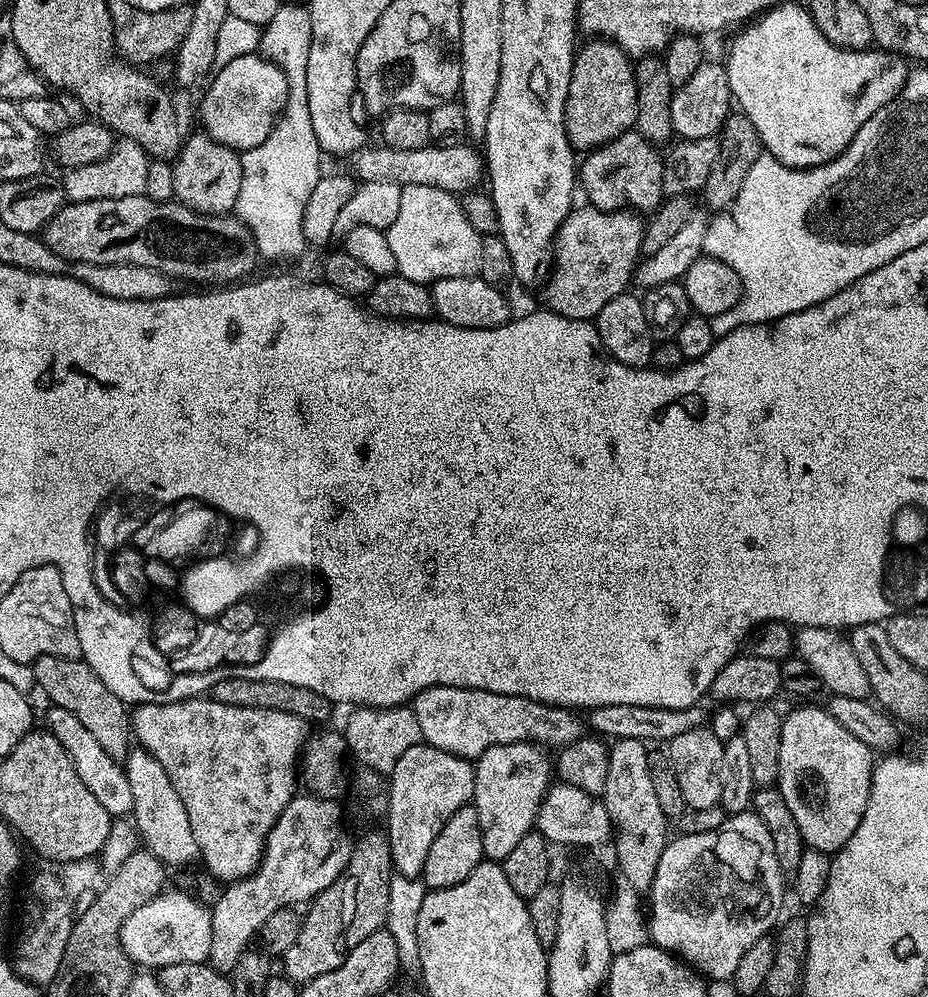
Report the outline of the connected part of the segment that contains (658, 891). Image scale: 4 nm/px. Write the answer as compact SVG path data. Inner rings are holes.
M752 810L729 815L713 832L677 837L677 840L676 837L669 839L662 850L654 882L646 893L646 919L651 943L675 954L709 981L732 980L742 962L742 954L746 954L754 942L769 935L781 919L786 875L774 852L774 840L766 823Z

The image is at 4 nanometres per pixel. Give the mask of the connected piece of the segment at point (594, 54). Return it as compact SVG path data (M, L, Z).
M592 38L589 44L581 43L575 53L571 69L568 73L568 97L564 111L564 125L568 140L577 153L587 154L593 148L601 148L614 138L629 131L635 125L638 110L638 94L636 93L636 70L628 53L621 50L613 40Z

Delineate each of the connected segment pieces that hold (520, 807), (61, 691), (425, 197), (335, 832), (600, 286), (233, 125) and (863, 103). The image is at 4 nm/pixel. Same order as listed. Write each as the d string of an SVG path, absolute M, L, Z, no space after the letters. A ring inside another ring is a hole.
M506 743L491 747L475 757L474 767L476 773L471 805L478 814L478 826L482 826L482 850L489 861L502 862L506 854L510 854L510 850L518 846L525 831L535 825L540 804L554 780L554 760L549 749L543 746L530 743Z
M40 656L32 664L36 688L44 691L52 699L51 703L62 710L70 710L70 714L78 717L78 722L94 734L94 738L102 745L102 750L110 754L117 762L123 761L134 744L129 709L117 696L106 690L106 685L94 670L90 670L83 658L62 658L61 656Z
M403 186L398 218L386 230L396 272L410 282L431 285L442 278L475 276L480 270L482 236L463 213L459 199L438 186Z
M306 792L303 794L298 794L294 796L283 808L282 814L279 815L278 820L275 822L274 826L271 828L270 834L267 836L267 842L264 844L264 853L260 857L260 867L253 871L250 875L244 877L241 880L233 881L229 883L226 887L222 895L218 896L214 901L213 905L211 905L211 954L209 956L209 963L213 968L217 968L220 971L228 972L232 969L235 969L236 962L239 960L239 956L245 951L250 945L250 940L252 938L256 938L259 930L263 926L264 922L268 920L268 917L272 916L276 910L280 908L291 907L292 905L297 904L296 902L304 902L307 903L312 899L316 898L322 891L330 887L334 881L336 881L341 873L345 870L349 859L352 854L353 849L353 839L350 838L348 834L347 828L341 824L342 822L342 810L340 808L340 802L337 799L329 799L323 798L323 796L317 796L313 793Z
M573 207L558 230L554 241L552 267L543 281L542 289L544 288L544 300L548 303L545 304L547 311L557 312L560 316L571 320L592 322L602 310L602 306L606 306L606 302L610 302L610 298L618 298L629 291L628 283L630 285L633 283L634 271L642 256L640 247L644 241L646 224L632 210L607 212L601 208L583 207Z
M260 54L234 58L234 62L219 69L207 84L204 101L200 104L203 131L210 138L237 150L247 150L266 142L288 105L286 74L282 74L280 65L265 60Z
M777 3L775 8L768 9L763 15L753 19L751 23L741 27L740 30L741 32L732 40L732 49L728 52L728 60L726 59L730 90L738 108L740 104L739 111L746 118L750 118L750 122L754 122L754 130L758 130L758 138L763 151L791 168L813 168L819 164L828 164L830 161L836 160L838 154L842 154L842 150L846 150L846 146L850 146L850 142L854 142L854 134L858 134L858 130L862 126L866 126L866 122L870 122L870 118L874 118L874 114L878 114L878 110L882 110L882 106L886 106L891 102L900 93L902 86L908 80L910 68L905 57L895 54L889 55L883 50L855 52L849 48L834 46L834 42L827 40L818 30L818 26L812 21L812 16L803 3Z

